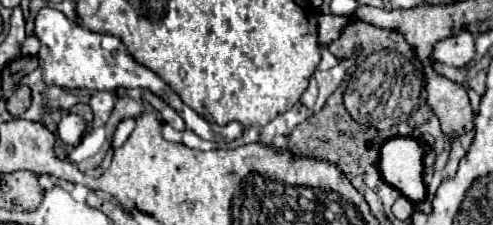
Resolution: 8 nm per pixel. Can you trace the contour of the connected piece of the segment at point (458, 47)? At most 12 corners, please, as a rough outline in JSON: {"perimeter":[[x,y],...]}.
{"perimeter":[[461,30],[435,42],[433,60],[455,68],[475,56],[473,34]]}

